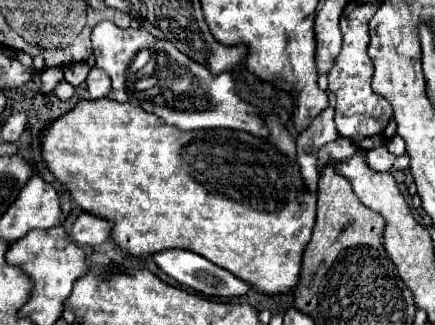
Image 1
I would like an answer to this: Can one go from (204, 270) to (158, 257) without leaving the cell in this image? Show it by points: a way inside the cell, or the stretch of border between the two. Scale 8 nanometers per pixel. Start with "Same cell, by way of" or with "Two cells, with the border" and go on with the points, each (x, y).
Same cell, by way of (178, 264)

